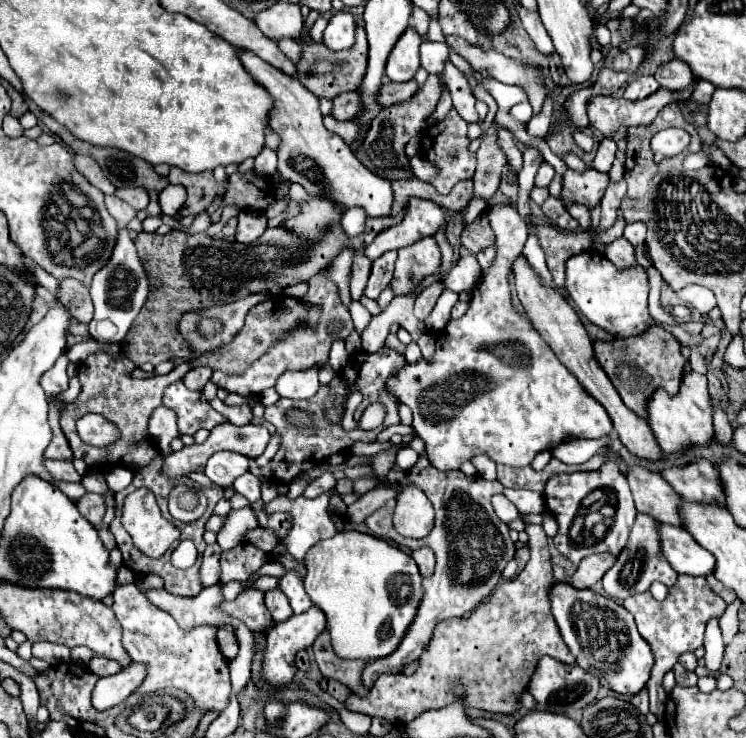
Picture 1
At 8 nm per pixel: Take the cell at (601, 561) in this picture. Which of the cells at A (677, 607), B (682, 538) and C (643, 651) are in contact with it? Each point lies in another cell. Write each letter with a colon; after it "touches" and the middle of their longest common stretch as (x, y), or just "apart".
A: apart
B: apart
C: touches (577, 587)

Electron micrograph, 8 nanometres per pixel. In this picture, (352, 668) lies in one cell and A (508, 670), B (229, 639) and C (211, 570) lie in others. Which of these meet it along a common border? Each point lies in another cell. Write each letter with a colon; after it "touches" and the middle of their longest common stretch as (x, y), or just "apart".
A: touches (360, 695)
B: apart
C: apart

